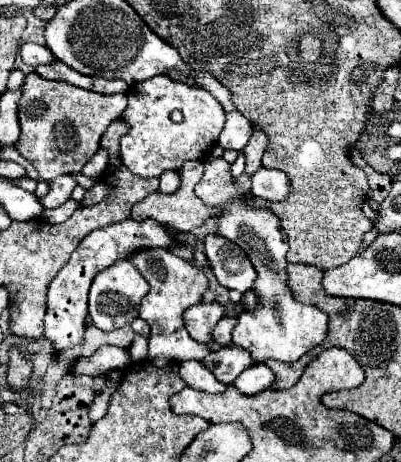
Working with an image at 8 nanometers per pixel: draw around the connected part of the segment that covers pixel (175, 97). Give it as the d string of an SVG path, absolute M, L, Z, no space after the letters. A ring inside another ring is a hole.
M166 74L134 84L126 96L128 106L122 112L122 120L130 130L120 140L120 160L132 174L142 178L160 178L166 170L180 170L188 160L204 160L216 146L226 122L224 108L216 98ZM174 110L184 114L182 122L170 120Z

